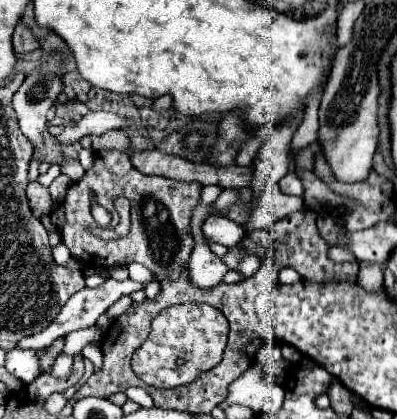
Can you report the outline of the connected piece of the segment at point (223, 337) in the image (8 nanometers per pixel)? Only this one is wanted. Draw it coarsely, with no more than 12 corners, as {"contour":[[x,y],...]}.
{"contour":[[213,306],[159,312],[133,354],[149,386],[217,366],[229,336]]}

